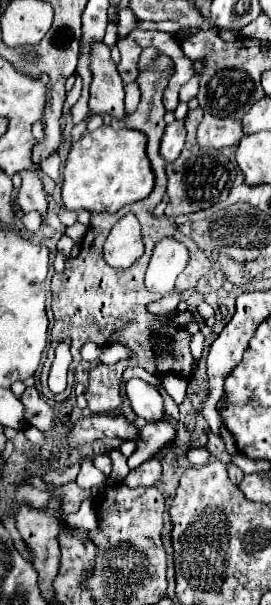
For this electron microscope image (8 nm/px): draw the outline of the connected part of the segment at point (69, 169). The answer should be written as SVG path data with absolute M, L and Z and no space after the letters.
M101 125L95 131L85 131L67 157L61 191L63 205L71 211L87 209L91 213L115 213L125 205L149 197L155 187L155 175L145 145L145 135L127 127L113 129L109 125Z

